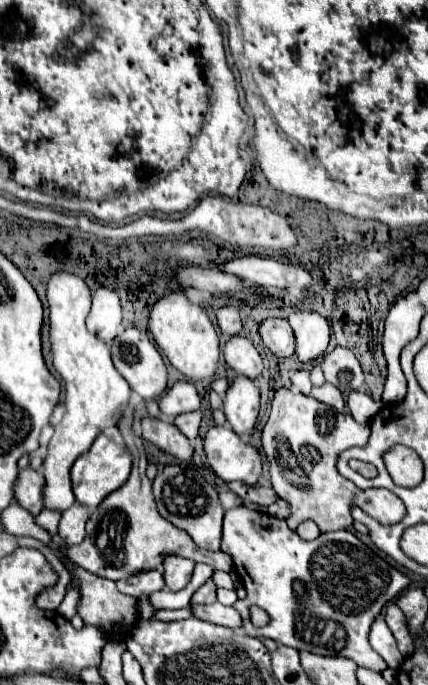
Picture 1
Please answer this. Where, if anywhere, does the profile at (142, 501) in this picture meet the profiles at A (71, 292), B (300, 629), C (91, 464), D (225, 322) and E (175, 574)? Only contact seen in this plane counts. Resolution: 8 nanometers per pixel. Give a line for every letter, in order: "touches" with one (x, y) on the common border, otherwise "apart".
A: touches (120, 413)
B: touches (229, 558)
C: touches (124, 482)
D: apart
E: touches (179, 556)

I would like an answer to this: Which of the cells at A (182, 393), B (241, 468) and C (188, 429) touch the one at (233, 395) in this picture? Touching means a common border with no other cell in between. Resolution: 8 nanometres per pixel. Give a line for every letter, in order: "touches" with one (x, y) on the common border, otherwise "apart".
A: apart
B: touches (234, 430)
C: apart

